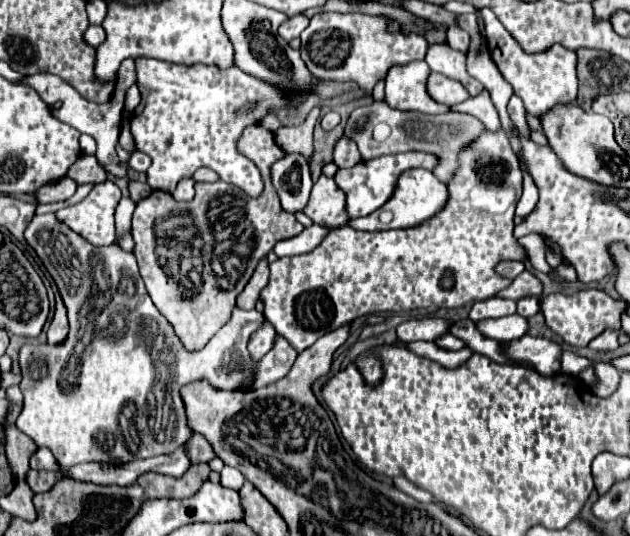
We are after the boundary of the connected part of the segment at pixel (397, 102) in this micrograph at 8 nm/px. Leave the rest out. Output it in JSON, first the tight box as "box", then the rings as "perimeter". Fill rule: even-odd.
{"box":[385,60,447,112],"perimeter":[[[413,60],[403,66],[395,64],[385,78],[387,104],[402,111],[447,112],[447,106],[431,102],[425,90],[427,76],[429,66],[425,60]]]}

